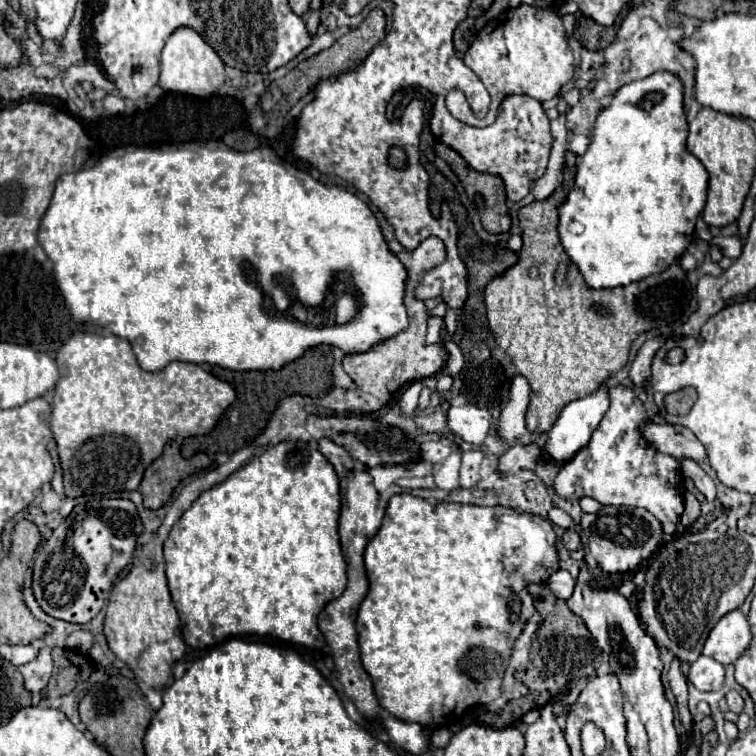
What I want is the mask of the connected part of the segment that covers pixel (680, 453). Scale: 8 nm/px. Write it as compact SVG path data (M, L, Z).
M646 423L640 429L642 439L648 447L654 447L660 453L672 455L676 459L690 457L694 461L706 461L706 451L696 435L680 425L660 425L660 423Z

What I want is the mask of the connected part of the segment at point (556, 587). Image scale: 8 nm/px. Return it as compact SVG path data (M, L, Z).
M558 569L558 571L552 573L550 579L548 579L548 587L552 589L552 593L554 593L558 599L568 599L568 597L572 595L572 591L574 591L574 585L576 585L576 581L574 581L572 575L570 575L568 571L564 571L564 569Z

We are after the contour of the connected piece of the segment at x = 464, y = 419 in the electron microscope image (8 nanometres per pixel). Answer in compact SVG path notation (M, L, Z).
M452 405L446 413L448 429L460 439L474 445L484 445L484 439L490 431L490 419L492 417L486 409L474 405L462 405L462 407Z

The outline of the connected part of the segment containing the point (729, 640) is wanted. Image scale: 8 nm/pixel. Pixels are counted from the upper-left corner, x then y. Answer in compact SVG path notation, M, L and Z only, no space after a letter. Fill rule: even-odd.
M742 611L726 613L710 631L702 653L714 657L722 665L732 665L752 641L752 631L748 623L748 615Z

